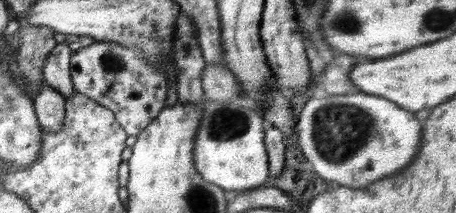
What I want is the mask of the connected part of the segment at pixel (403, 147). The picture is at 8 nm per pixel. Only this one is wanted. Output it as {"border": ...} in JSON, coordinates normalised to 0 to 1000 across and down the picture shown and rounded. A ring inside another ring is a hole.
{"border":[[[789,427],[726,451],[697,437],[671,479],[656,540],[651,662],[667,737],[706,840],[737,850],[746,873],[789,887],[842,840],[846,822],[860,822],[904,756],[921,681],[921,577],[895,516],[838,451],[803,446],[803,432]]]}

